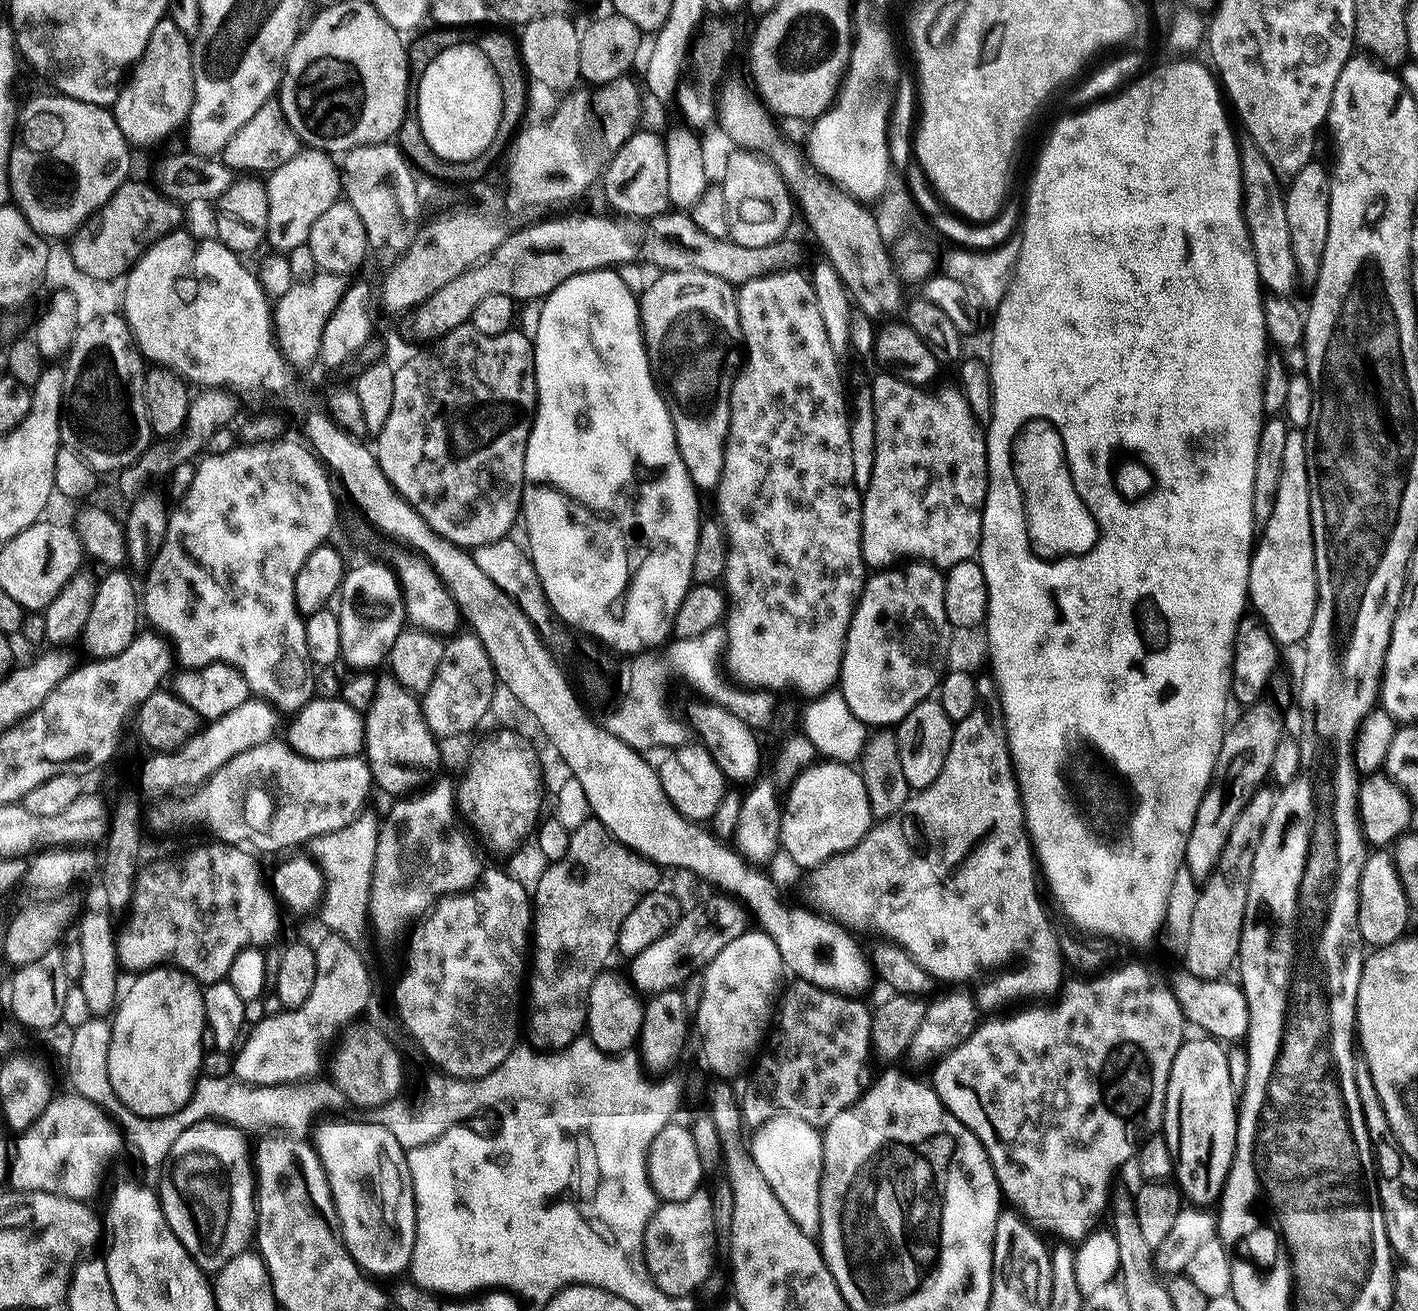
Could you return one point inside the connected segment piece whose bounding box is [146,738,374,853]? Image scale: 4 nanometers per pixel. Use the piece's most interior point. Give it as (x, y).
(270, 797)

